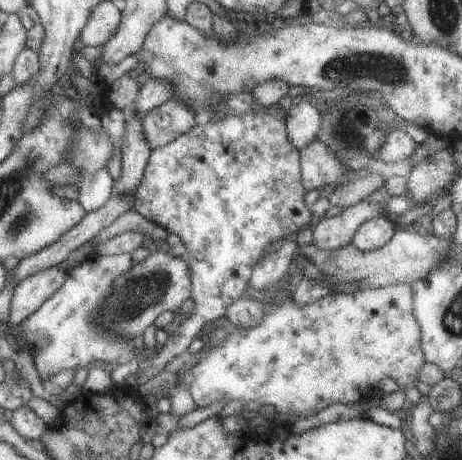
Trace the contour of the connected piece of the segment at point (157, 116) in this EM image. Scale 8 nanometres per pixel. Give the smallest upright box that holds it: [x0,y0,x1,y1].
[142,95,200,149]

